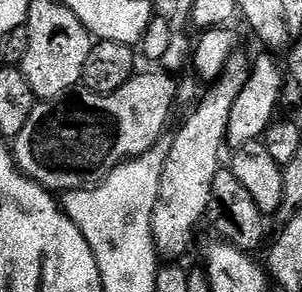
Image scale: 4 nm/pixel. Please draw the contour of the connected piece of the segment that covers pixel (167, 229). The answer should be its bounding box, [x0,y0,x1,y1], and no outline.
[153,53,252,257]

